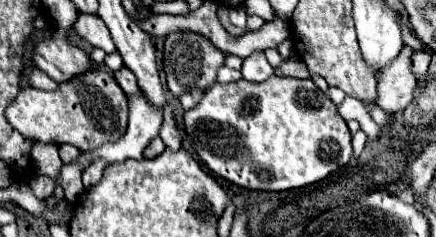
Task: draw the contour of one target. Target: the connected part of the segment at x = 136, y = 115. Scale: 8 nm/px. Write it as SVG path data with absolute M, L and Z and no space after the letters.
M135 93L129 99L129 127L117 143L101 145L91 151L93 159L107 159L109 163L119 163L127 159L143 159L143 151L151 139L159 135L159 125L163 123L163 109L155 109L143 93Z

